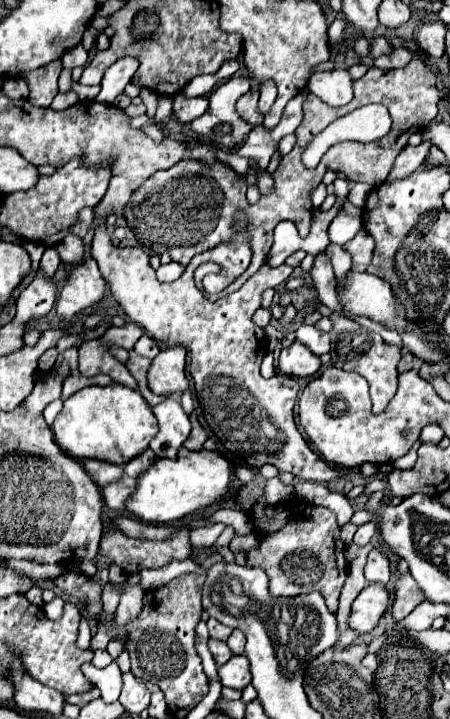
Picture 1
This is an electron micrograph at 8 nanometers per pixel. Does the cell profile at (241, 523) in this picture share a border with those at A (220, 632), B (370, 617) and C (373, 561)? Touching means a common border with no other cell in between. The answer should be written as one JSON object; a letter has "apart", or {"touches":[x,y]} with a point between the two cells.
{"A":"apart","B":"apart","C":"apart"}

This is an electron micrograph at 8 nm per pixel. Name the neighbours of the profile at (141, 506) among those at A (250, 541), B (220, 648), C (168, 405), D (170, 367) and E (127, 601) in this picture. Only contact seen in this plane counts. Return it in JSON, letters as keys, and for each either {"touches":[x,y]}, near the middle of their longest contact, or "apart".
{"A":"apart","B":"apart","C":{"touches":[169,457]},"D":"apart","E":"apart"}

